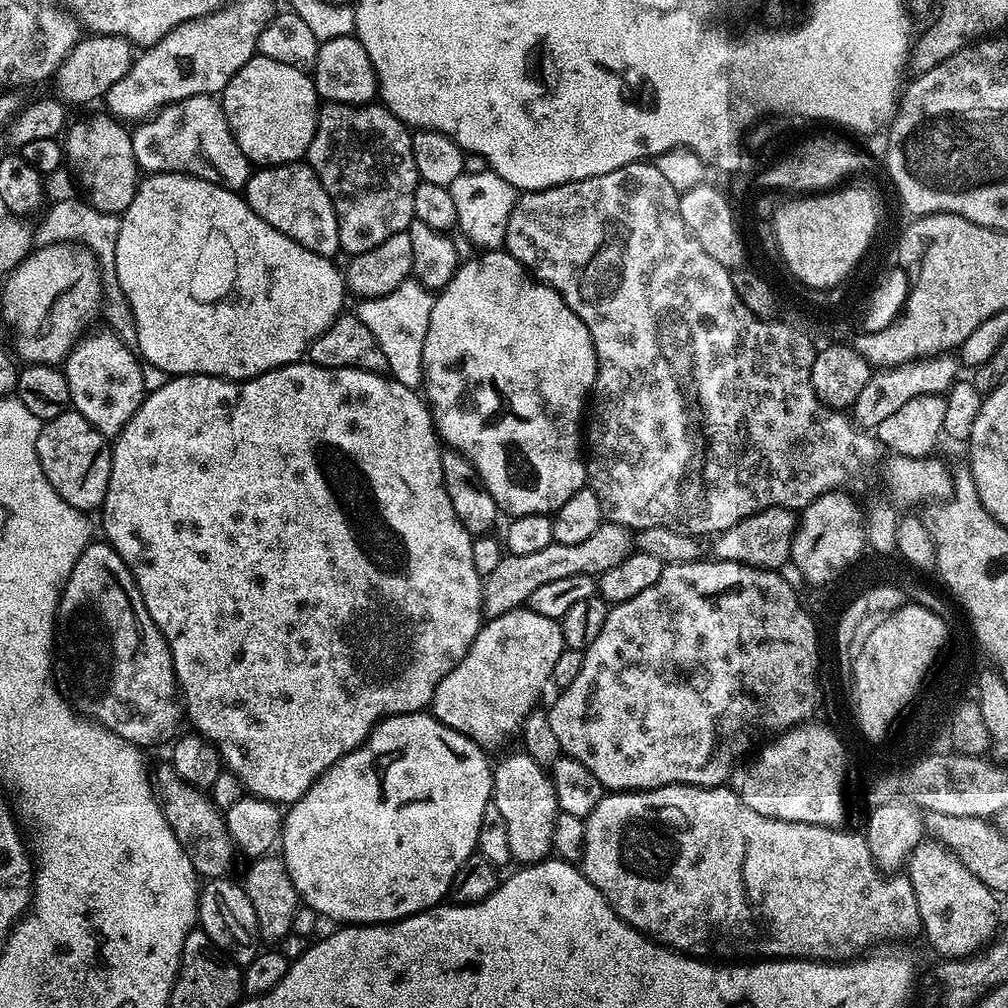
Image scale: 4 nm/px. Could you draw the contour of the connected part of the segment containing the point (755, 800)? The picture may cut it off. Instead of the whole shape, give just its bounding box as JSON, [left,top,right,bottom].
[730,722,846,827]

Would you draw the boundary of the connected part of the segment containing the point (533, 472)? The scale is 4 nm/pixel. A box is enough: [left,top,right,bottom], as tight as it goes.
[423,250,596,517]

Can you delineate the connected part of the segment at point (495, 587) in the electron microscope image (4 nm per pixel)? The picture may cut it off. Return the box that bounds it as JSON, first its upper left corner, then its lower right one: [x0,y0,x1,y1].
[482,522,633,617]

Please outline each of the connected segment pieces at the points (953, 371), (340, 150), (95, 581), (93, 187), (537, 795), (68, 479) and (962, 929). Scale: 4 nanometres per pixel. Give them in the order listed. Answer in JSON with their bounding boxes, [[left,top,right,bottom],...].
[[850,354,962,430],[306,103,421,257],[54,543,182,746],[64,114,140,215],[491,750,558,865],[38,410,112,513],[906,838,997,958]]

